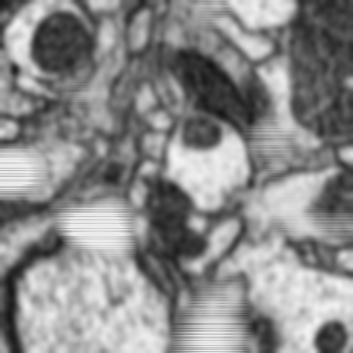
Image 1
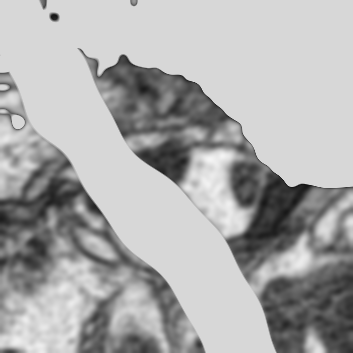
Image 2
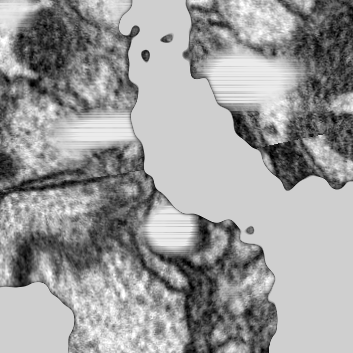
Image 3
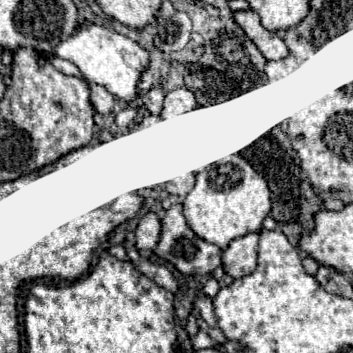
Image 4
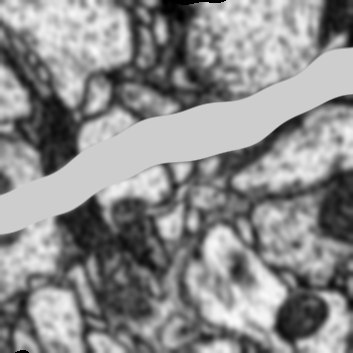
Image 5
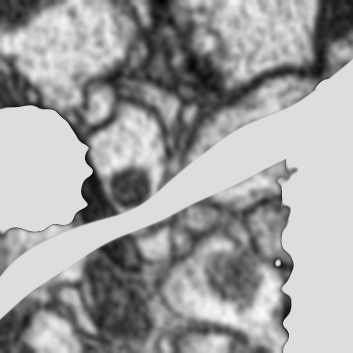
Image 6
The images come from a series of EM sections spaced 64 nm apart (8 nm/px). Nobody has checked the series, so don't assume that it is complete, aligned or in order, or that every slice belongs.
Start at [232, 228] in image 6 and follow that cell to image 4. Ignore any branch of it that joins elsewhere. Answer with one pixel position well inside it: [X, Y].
[103, 103]

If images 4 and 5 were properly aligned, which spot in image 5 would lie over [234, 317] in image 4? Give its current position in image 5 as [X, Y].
[111, 33]

